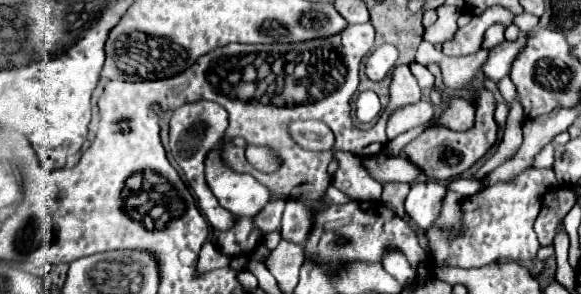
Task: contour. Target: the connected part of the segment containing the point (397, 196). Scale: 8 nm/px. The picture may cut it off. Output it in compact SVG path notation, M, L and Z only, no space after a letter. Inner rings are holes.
M387 182L383 184L383 196L381 196L381 202L393 210L399 218L403 219L408 226L418 234L420 231L419 226L407 216L405 208L403 208L403 200L409 192L409 184L407 182Z

